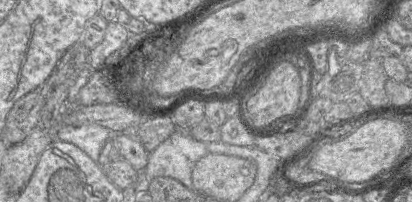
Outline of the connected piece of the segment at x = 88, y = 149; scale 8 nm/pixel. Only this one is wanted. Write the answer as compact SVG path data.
M58 125L56 140L71 143L85 152L93 161L98 162L100 152L106 141L112 138L107 128L100 125Z

